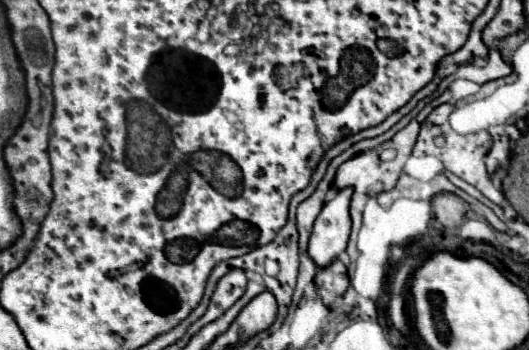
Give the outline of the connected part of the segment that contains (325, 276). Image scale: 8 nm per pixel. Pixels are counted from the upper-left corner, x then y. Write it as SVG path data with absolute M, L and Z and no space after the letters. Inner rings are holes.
M332 262L328 268L324 270L318 270L316 278L314 278L314 284L316 284L316 290L318 290L318 296L322 298L322 304L332 308L336 298L344 296L344 292L348 290L350 286L350 280L348 280L348 274L346 274L346 266L342 262Z

